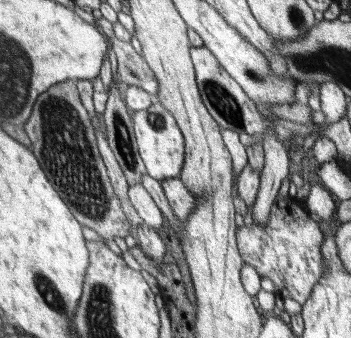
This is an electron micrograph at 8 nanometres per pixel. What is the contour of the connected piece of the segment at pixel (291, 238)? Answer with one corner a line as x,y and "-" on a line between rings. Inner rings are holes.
293,194
275,196
268,221
264,225
251,224
249,228
237,228
237,245
244,262
255,269
260,277
266,277
275,285
279,297
291,297
302,304
311,295
317,280
324,275
323,256
319,253
321,231
315,221
307,217
305,204

